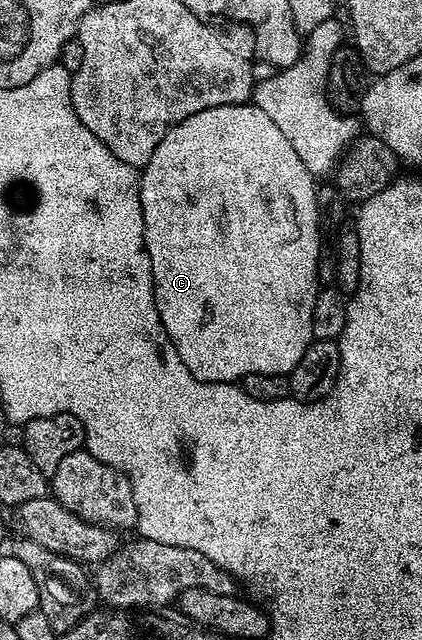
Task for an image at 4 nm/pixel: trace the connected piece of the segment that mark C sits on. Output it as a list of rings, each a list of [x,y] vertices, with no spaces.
[[[251,102],[247,104],[231,104],[230,106],[214,106],[210,110],[198,110],[198,114],[190,114],[190,118],[175,124],[160,139],[154,154],[150,154],[150,162],[140,172],[140,201],[142,202],[142,218],[144,219],[144,245],[150,254],[150,262],[152,263],[156,309],[162,318],[162,326],[166,330],[166,334],[178,350],[186,370],[190,370],[190,374],[194,374],[194,378],[198,378],[202,382],[210,382],[211,384],[231,384],[243,381],[244,377],[250,374],[287,376],[289,372],[294,370],[294,366],[298,366],[298,362],[302,362],[302,354],[306,354],[306,350],[312,345],[314,302],[316,301],[317,292],[322,287],[322,281],[320,281],[320,232],[322,233],[322,221],[320,219],[320,211],[318,210],[318,202],[316,201],[317,187],[317,181],[310,174],[310,170],[306,170],[306,166],[302,166],[302,158],[298,158],[298,154],[291,148],[290,142],[286,142],[286,138],[282,135],[282,130],[278,130],[278,126],[274,126],[273,120],[258,105]]]

